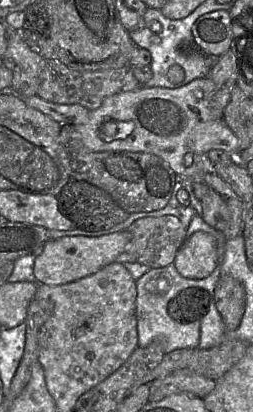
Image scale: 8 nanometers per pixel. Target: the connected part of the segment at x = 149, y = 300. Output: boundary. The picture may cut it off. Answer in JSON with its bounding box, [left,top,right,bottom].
[135,282,200,354]

